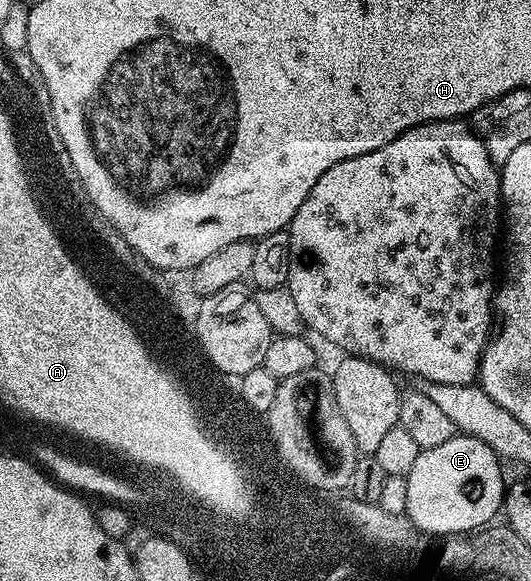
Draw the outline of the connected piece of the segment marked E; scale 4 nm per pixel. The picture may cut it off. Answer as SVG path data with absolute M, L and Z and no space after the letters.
M466 435L450 437L441 447L420 451L413 471L406 476L408 519L424 535L467 535L490 526L505 505L502 467L500 457L488 445Z

